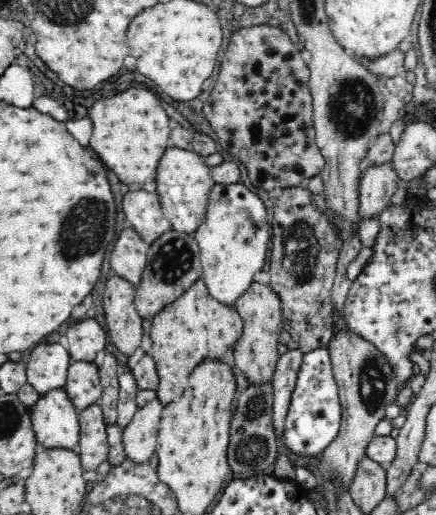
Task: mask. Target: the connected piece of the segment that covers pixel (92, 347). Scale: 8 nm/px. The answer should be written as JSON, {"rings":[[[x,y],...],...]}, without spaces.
{"rings":[[[94,317],[67,329],[67,339],[71,361],[75,362],[93,362],[97,353],[107,345],[107,333]]]}

